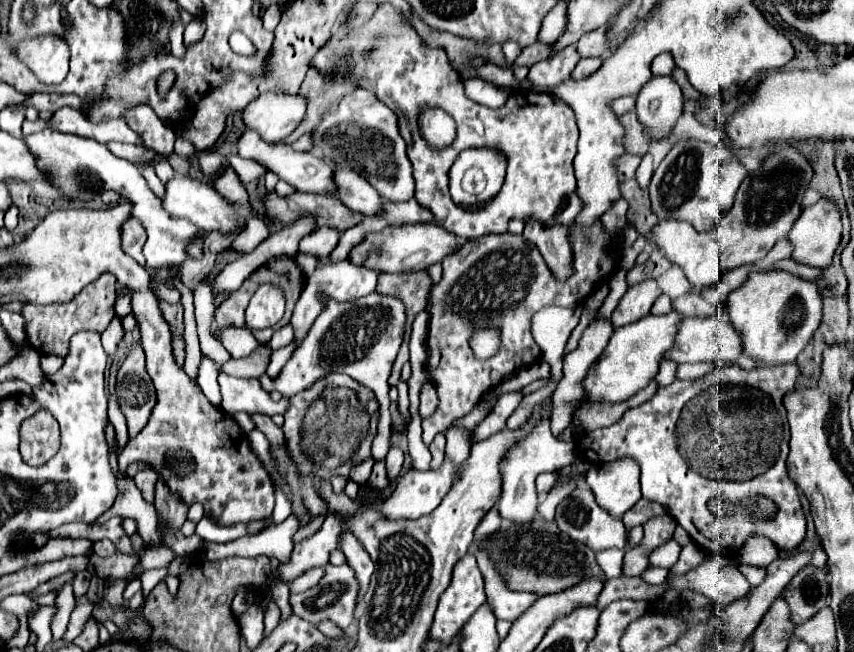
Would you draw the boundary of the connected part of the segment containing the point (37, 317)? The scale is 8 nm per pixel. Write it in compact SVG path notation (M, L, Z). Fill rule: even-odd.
M101 274L97 280L93 280L89 286L85 286L71 302L63 304L49 304L49 306L33 306L27 304L21 312L25 318L27 341L37 352L41 354L57 354L65 356L69 348L69 338L81 330L97 330L103 332L105 326L109 326L111 318L115 316L113 302L115 302L115 286L117 280L113 274Z

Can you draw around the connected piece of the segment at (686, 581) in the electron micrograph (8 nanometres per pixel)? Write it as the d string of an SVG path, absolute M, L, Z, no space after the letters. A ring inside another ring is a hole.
M707 558L701 566L687 572L685 576L675 576L671 580L671 588L677 592L701 592L719 606L741 600L751 592L751 584L745 580L745 576L723 558Z

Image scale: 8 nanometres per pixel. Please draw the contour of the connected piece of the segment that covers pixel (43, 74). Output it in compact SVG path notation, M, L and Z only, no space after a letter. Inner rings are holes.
M59 36L27 38L13 43L12 49L45 84L57 84L69 72L69 48Z

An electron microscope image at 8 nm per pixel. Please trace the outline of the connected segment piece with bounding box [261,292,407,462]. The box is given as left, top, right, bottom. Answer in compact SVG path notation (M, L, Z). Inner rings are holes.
M369 294L355 302L337 302L325 298L325 310L315 318L311 330L303 338L301 346L287 360L277 378L261 376L261 384L267 392L277 390L283 396L295 396L301 390L309 388L315 380L327 376L329 372L343 372L357 382L369 386L379 400L379 430L373 440L373 458L377 462L385 460L391 448L391 416L389 416L389 374L397 358L397 352L403 342L405 332L405 304L399 298L389 294Z

